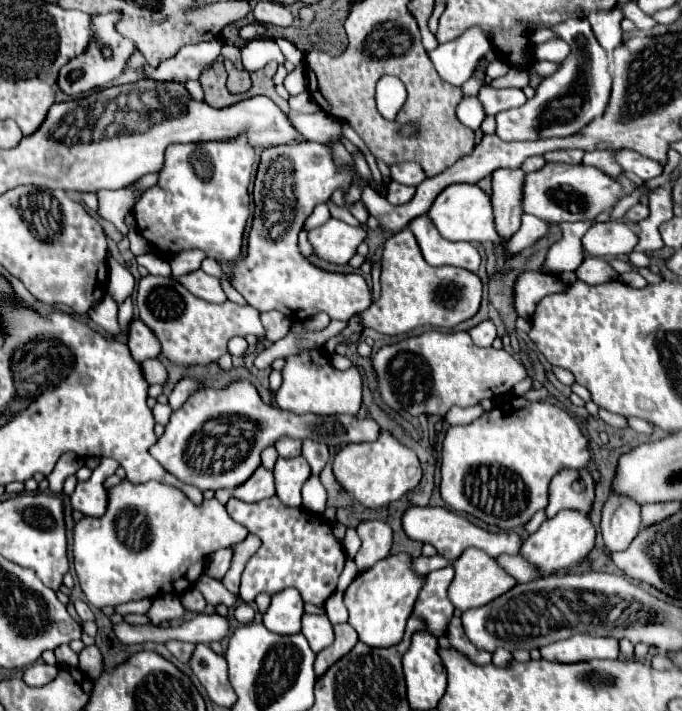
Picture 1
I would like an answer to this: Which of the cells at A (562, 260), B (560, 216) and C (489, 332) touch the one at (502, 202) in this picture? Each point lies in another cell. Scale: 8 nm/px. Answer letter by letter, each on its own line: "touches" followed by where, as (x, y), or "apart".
A: apart
B: touches (521, 192)
C: apart

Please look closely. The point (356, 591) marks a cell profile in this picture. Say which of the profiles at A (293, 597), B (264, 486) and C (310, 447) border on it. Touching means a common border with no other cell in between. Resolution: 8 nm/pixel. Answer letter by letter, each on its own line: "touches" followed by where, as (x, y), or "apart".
A: apart
B: apart
C: apart

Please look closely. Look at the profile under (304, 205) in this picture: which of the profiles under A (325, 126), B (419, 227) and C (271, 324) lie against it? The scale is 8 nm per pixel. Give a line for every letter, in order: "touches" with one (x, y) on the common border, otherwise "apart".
A: touches (315, 141)
B: apart
C: touches (278, 312)

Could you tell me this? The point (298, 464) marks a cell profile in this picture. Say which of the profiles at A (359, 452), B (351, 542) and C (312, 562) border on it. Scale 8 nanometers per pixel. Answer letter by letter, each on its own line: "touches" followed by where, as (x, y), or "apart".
A: apart
B: apart
C: touches (284, 503)

